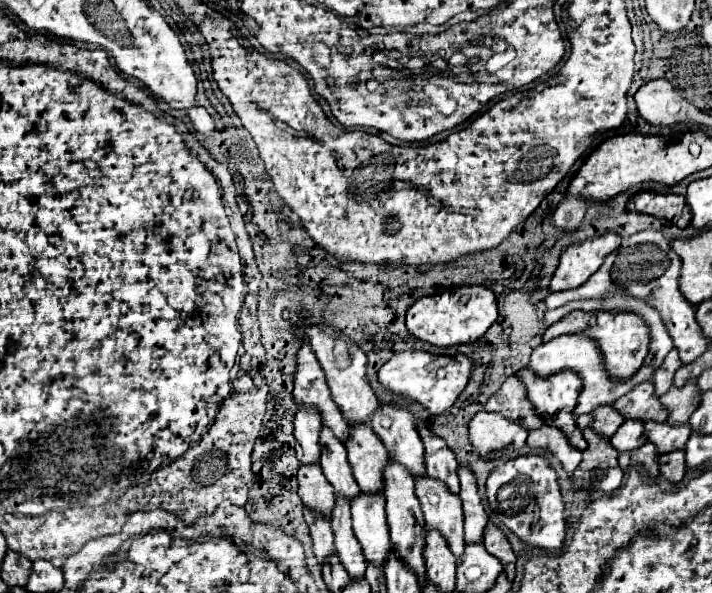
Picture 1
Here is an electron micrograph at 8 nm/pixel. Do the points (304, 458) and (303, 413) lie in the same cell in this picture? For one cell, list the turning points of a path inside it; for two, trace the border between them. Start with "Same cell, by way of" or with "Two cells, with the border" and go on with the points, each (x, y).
Same cell, by way of (306, 458)

